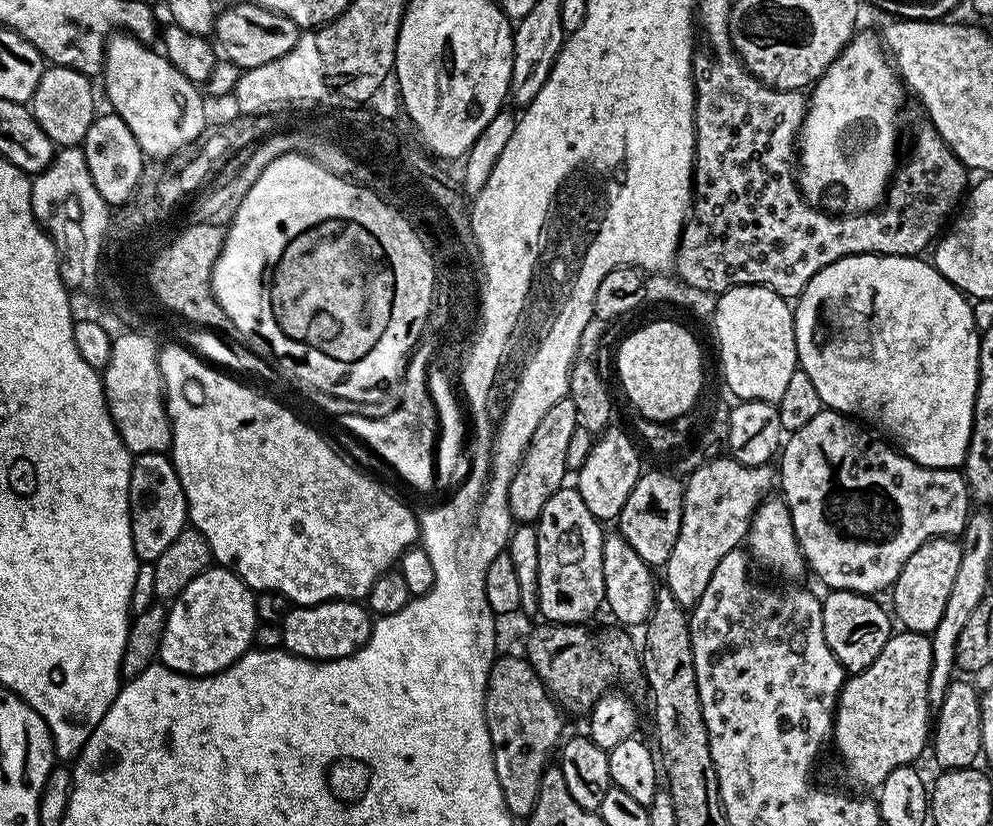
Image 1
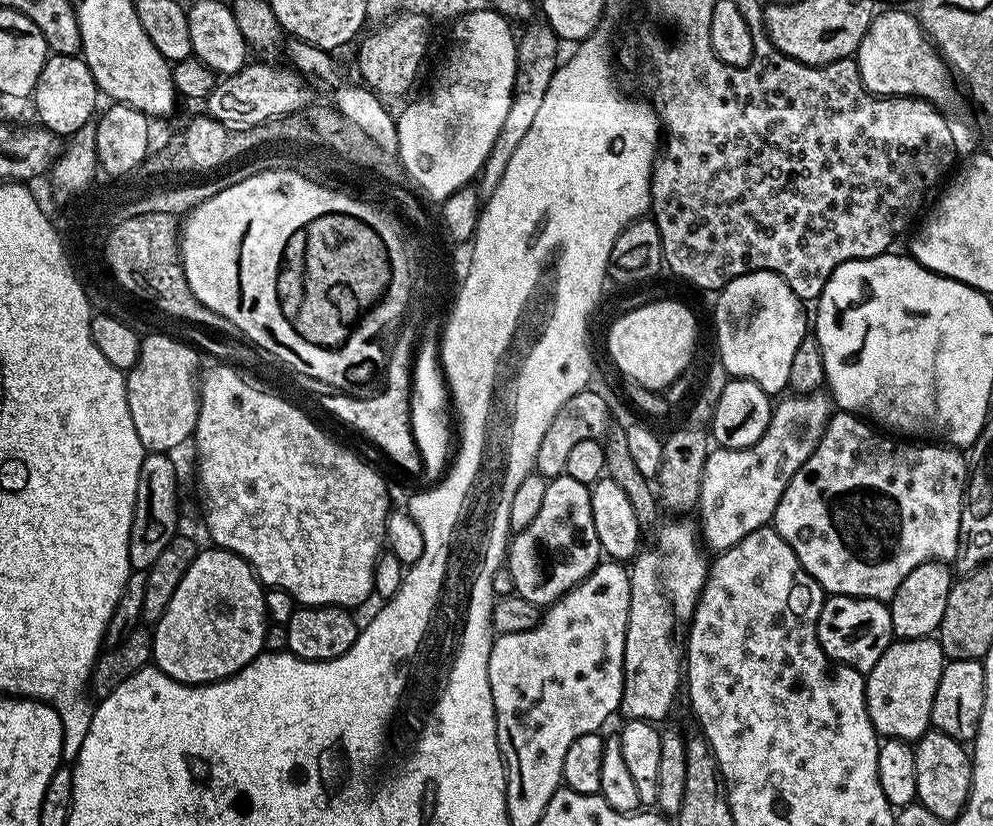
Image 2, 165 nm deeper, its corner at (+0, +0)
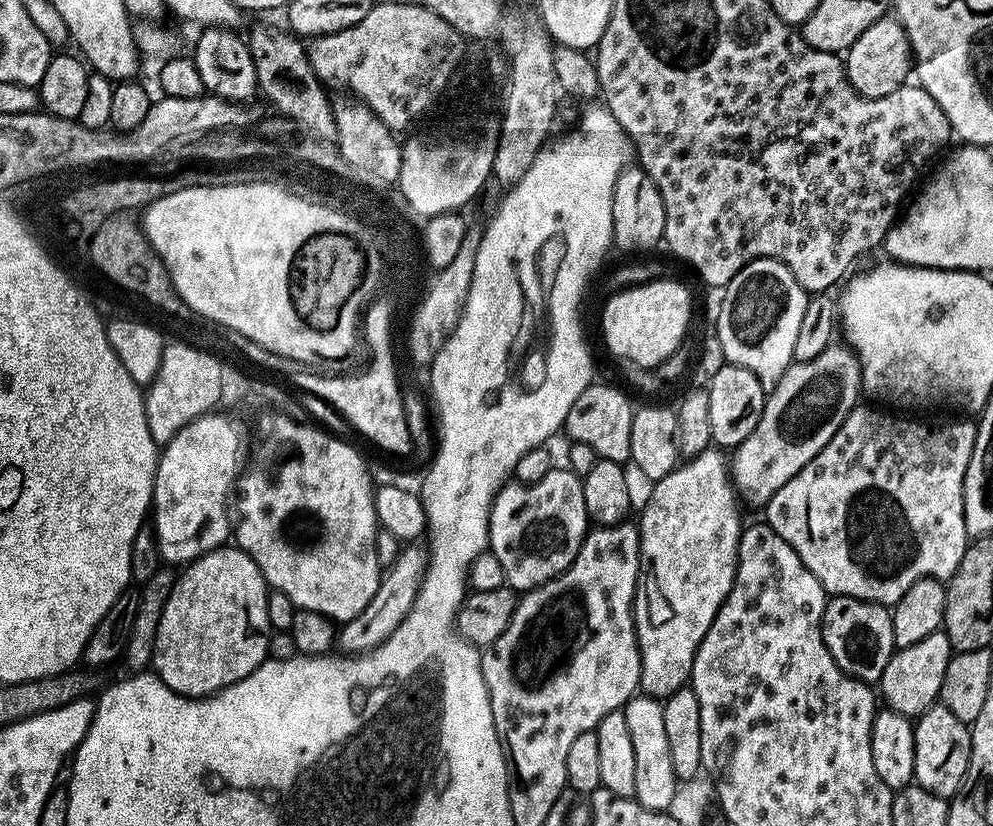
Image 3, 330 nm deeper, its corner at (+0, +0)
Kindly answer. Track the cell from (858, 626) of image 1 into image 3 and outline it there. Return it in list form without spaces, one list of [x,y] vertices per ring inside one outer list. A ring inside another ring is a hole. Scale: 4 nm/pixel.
[[[832,596],[824,605],[820,629],[834,662],[843,672],[847,672],[856,680],[879,681],[880,675],[886,670],[896,648],[896,639],[892,629],[892,614],[885,605],[871,604],[869,600],[859,600],[853,596]]]

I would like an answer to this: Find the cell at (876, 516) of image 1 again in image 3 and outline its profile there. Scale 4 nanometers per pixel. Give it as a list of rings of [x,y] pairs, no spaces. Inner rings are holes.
[[[857,406],[842,422],[842,426],[818,450],[818,454],[782,490],[778,490],[767,501],[768,517],[766,523],[790,545],[802,558],[802,562],[820,580],[825,593],[832,596],[853,596],[859,600],[869,600],[871,604],[894,606],[919,580],[933,579],[947,582],[952,579],[962,562],[964,552],[970,543],[970,533],[964,521],[964,479],[974,454],[976,441],[976,424],[968,420],[952,420],[949,424],[927,424],[924,420],[907,420],[904,416],[891,416],[888,412],[879,412],[876,408]]]

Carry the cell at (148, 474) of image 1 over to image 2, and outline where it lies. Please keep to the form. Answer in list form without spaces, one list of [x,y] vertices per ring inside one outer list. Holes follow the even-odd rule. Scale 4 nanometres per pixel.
[[[149,452],[145,455],[136,495],[136,515],[132,517],[128,557],[133,569],[147,570],[158,554],[170,546],[180,524],[180,484],[176,481],[176,464],[171,455]]]

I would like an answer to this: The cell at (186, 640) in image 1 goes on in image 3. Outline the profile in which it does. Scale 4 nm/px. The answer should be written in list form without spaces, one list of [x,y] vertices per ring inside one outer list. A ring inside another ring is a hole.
[[[221,546],[214,552],[207,552],[179,573],[158,622],[151,667],[155,675],[179,696],[213,696],[215,692],[221,692],[223,688],[229,688],[234,682],[249,676],[268,656],[270,629],[266,618],[266,598],[269,585],[246,553],[241,552],[239,547],[228,547]]]

